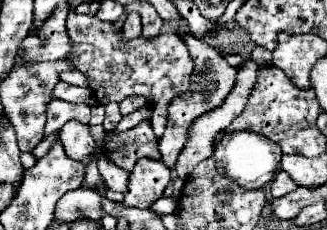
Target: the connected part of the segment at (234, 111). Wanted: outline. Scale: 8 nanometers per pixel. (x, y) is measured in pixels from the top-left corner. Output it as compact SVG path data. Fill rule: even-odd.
M248 60L244 62L240 68L238 68L238 76L236 76L236 84L232 88L232 92L228 94L228 98L224 100L222 106L202 114L198 120L194 120L194 124L190 124L190 140L186 140L186 148L182 148L180 156L178 156L178 162L176 162L176 176L186 180L190 176L190 172L194 170L194 166L206 158L210 158L212 154L212 148L214 148L214 138L218 132L222 132L224 128L228 128L232 124L234 118L238 118L246 106L246 100L256 84L256 72L258 72L258 66L254 64L254 60Z

